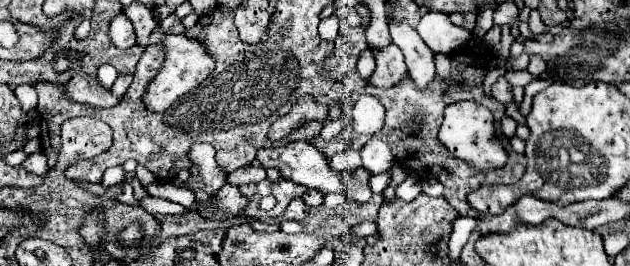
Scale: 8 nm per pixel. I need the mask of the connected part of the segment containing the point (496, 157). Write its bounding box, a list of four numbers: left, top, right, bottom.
[440,101,506,169]

